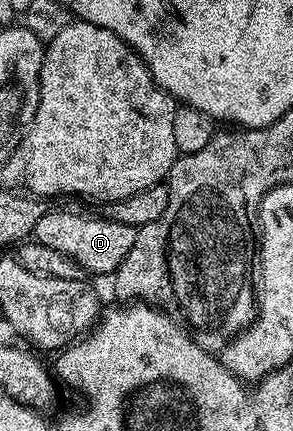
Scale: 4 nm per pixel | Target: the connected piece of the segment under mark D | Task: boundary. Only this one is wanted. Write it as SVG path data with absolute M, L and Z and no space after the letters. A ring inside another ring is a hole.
M48 209L45 217L37 221L35 226L34 242L49 245L49 249L57 249L73 257L84 272L95 275L110 276L125 261L125 253L133 249L136 228L121 225L117 221L106 217L98 219L95 215L82 215L79 211L55 211Z

